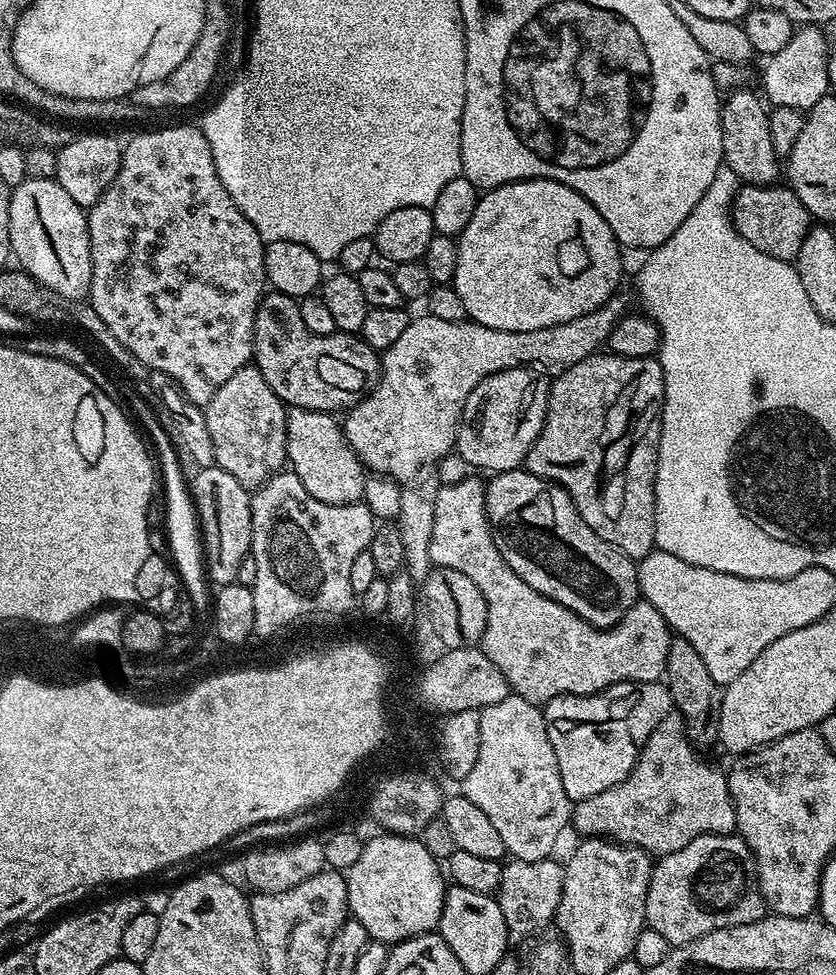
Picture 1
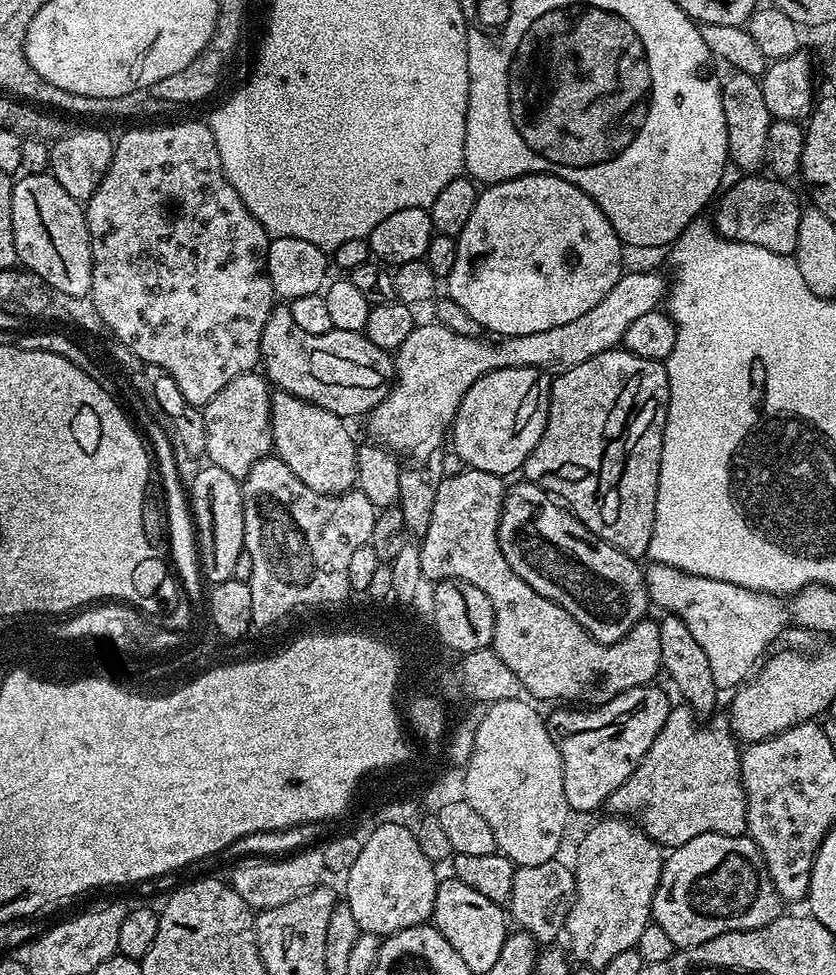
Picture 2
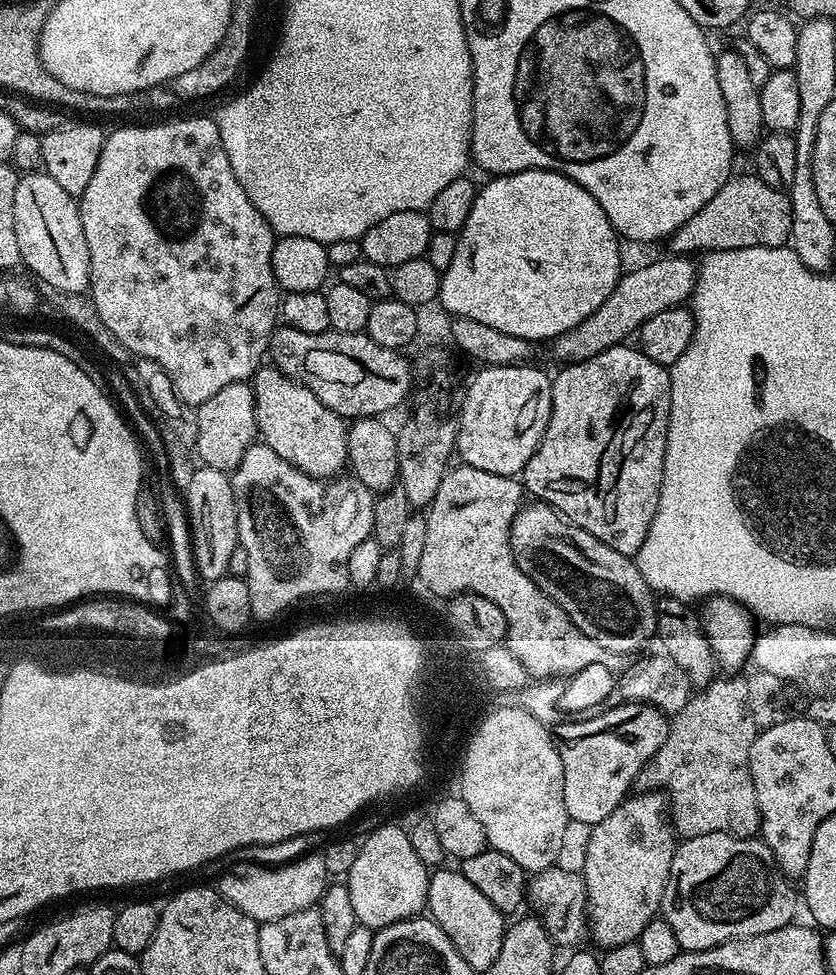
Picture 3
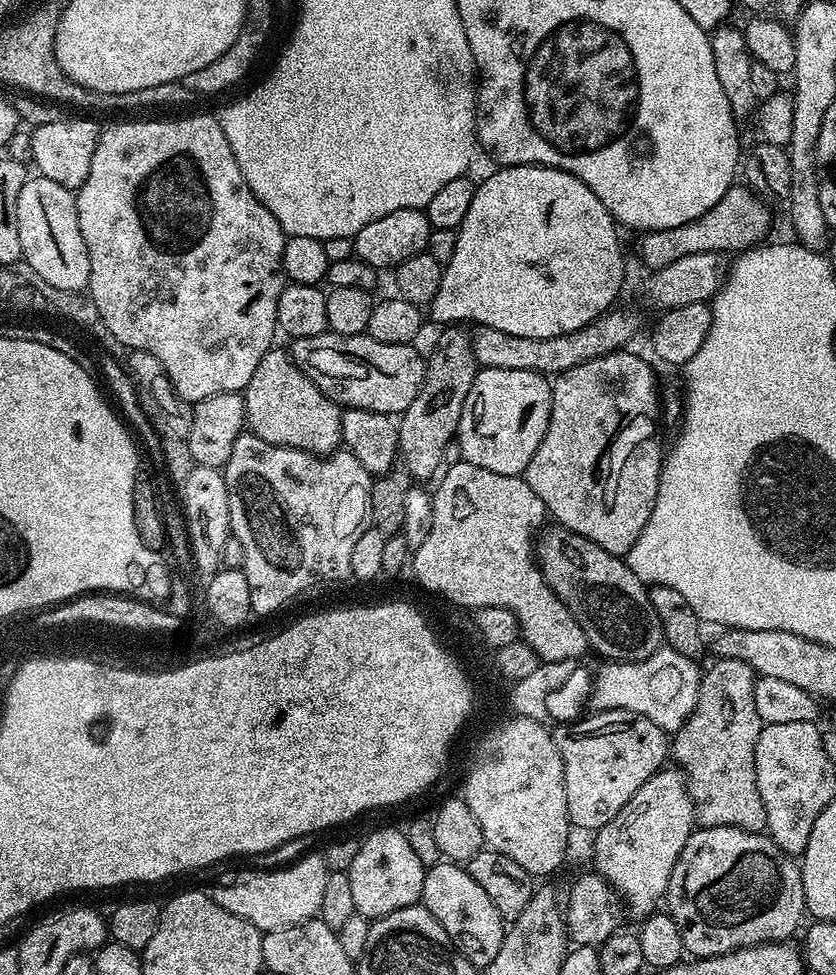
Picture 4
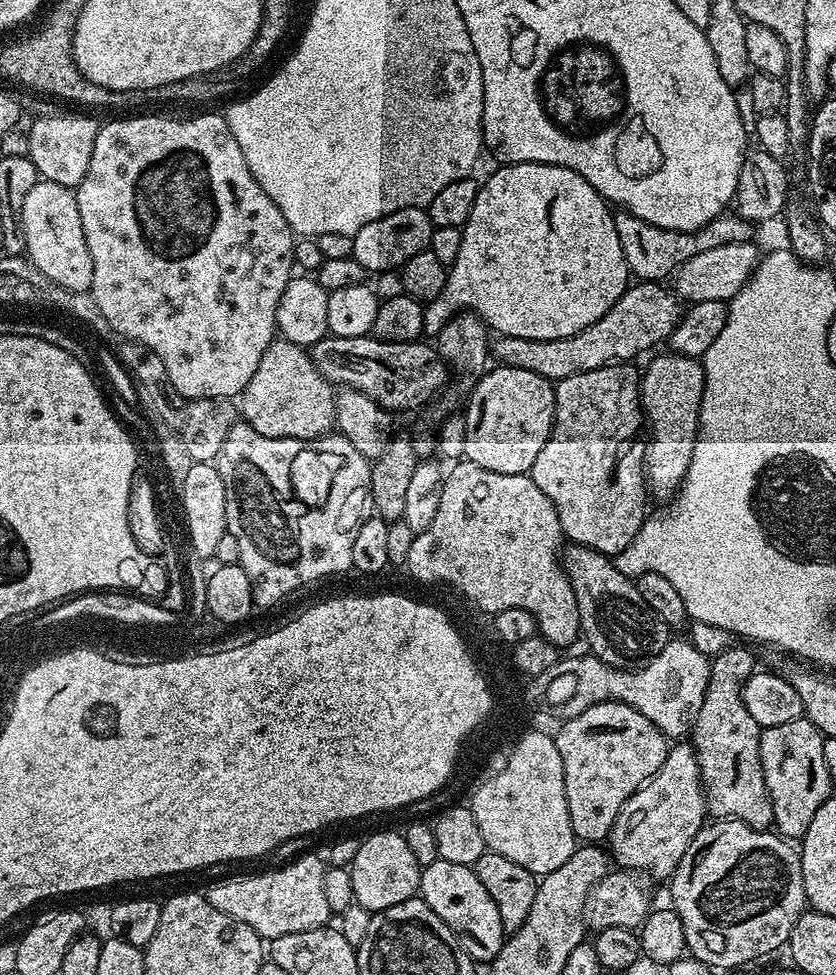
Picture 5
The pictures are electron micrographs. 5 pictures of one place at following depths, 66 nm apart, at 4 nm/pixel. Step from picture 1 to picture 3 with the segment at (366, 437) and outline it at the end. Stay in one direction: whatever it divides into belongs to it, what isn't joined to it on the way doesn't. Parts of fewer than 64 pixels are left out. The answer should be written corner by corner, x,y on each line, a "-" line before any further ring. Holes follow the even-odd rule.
664,254
661,260
652,260
649,264
634,269
633,272
625,271
614,286
610,298
606,298
606,302
602,302
602,306
598,306
598,310
594,310
594,314
590,314
590,318
578,322
578,326
574,326
552,339
550,348
552,348
553,358
569,364
577,364
586,358
594,358
594,354
602,354
602,350
612,348
615,344
625,343
629,339
627,336
631,332
633,335
641,324
654,318
654,314
658,314
662,310
681,307
691,297
692,290
696,286
698,268
693,261
691,264
688,260
691,259
684,254

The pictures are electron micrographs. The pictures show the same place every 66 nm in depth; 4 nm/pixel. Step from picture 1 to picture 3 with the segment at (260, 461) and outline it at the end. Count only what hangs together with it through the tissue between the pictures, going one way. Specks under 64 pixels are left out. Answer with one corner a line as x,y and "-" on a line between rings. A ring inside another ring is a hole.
251,383
231,384
218,390
214,398
202,402
196,408
198,418
198,446
196,454
205,468
231,473
242,462
242,454
251,444
257,443
256,407

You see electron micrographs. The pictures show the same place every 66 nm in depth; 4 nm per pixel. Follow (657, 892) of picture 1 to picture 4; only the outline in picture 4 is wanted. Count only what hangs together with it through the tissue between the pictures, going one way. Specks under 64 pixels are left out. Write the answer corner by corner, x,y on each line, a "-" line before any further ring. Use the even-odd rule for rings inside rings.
730,826
697,827
674,866
674,874
670,874
666,911
678,922
685,953
692,958
722,956
755,944
791,941
792,935
801,931
800,919
806,916
800,864
767,834

